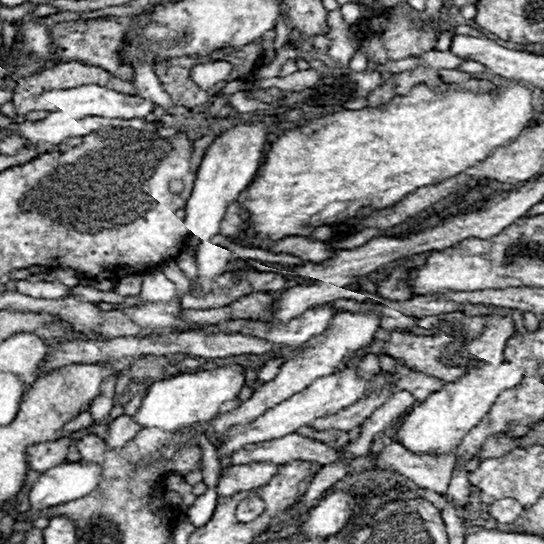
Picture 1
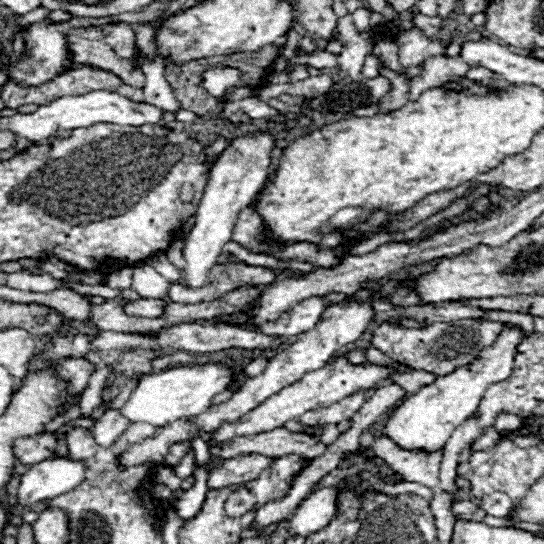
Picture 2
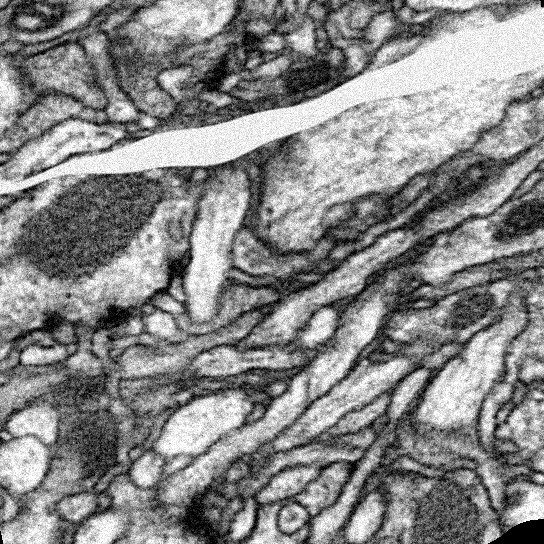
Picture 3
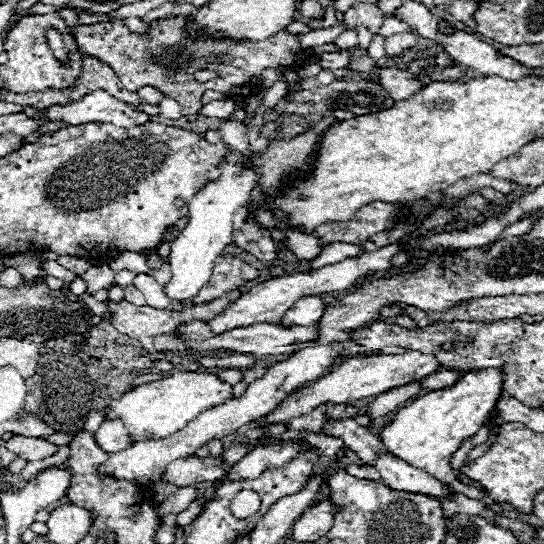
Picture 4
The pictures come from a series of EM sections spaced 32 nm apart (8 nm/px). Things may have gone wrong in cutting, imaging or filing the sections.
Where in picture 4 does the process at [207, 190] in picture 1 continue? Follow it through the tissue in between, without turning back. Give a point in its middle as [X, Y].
[209, 233]

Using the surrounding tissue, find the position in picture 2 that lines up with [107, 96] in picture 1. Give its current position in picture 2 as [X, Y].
[118, 102]

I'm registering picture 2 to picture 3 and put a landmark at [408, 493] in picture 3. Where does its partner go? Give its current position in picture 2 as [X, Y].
[357, 502]

